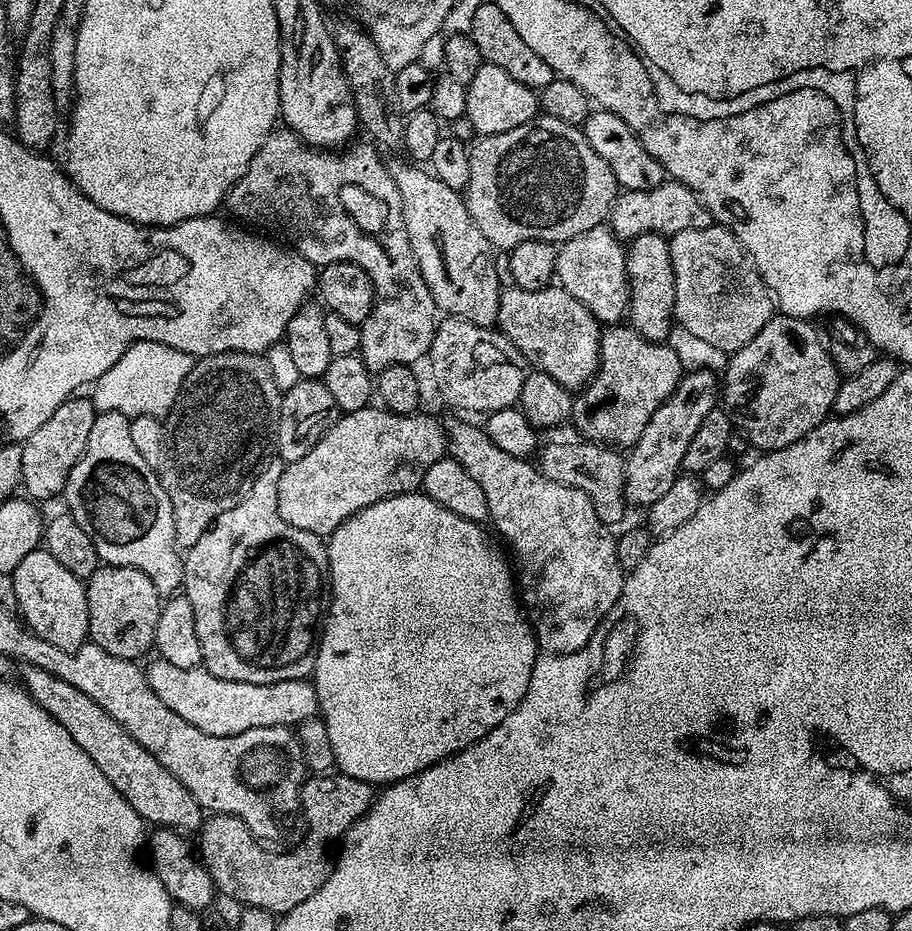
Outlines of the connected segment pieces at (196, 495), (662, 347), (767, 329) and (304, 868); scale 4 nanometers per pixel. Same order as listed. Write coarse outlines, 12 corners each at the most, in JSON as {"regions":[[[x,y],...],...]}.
{"regions":[[[258,352],[199,357],[163,417],[181,550],[250,494],[282,388]],[[624,322],[573,399],[589,442],[631,449],[686,369]],[[774,314],[728,356],[723,407],[761,453],[829,419],[816,326]],[[343,774],[300,787],[306,831],[271,852],[212,814],[200,863],[221,897],[273,914],[306,902],[373,785]]]}

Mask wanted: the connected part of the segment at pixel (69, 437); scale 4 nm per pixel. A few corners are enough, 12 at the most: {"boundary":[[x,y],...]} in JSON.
{"boundary":[[71,396],[20,444],[27,499],[68,485],[97,418]]}

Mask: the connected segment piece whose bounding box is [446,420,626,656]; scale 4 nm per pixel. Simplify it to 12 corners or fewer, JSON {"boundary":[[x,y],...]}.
{"boundary":[[447,421],[512,547],[537,649],[574,654],[622,594],[613,529],[574,486]]}

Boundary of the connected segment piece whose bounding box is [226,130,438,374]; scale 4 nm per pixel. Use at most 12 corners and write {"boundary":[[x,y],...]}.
{"boundary":[[273,131],[226,208],[370,274],[369,372],[427,357],[438,309],[377,145]]}

